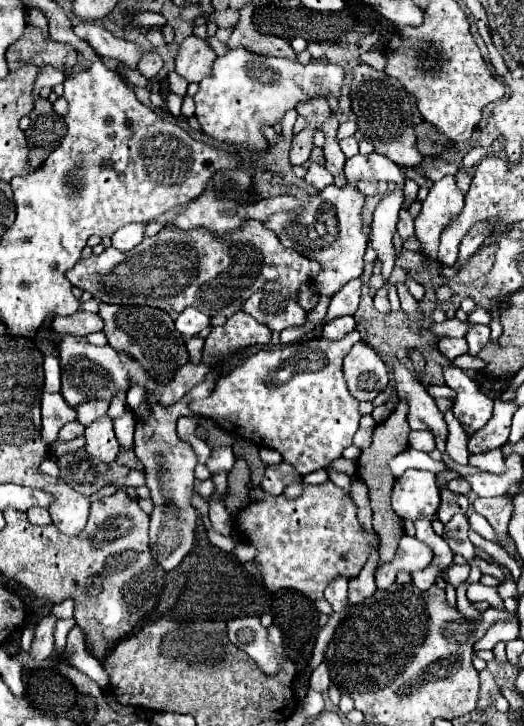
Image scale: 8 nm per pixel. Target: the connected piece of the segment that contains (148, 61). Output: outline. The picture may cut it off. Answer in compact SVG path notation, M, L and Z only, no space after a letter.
M145 52L145 54L141 56L139 64L137 64L137 70L139 70L147 80L151 80L151 78L157 76L157 72L161 70L161 66L163 66L163 60L161 60L161 56L159 56L157 52Z

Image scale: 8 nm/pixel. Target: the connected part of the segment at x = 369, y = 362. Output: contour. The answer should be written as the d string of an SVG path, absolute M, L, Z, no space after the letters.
M357 342L343 360L343 374L353 398L375 400L389 384L389 368L367 344Z

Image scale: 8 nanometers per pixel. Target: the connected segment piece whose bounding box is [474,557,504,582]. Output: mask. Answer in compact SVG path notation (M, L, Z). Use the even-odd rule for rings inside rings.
M475 557L474 561L477 567L480 569L482 575L485 574L492 575L497 579L499 579L500 582L504 581L504 577L503 577L504 574L499 566L492 563L488 563L487 561L478 557Z

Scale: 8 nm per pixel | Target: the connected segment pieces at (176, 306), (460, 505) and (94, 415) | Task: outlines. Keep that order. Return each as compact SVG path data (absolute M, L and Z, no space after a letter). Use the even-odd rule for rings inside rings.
M249 220L241 232L233 232L227 240L217 240L217 236L209 236L209 232L181 232L177 228L163 228L159 234L145 238L139 246L135 246L129 252L119 252L117 248L107 248L103 254L89 258L79 258L77 264L67 270L67 280L81 288L83 292L89 292L93 298L101 298L105 304L139 304L139 306L155 306L165 312L183 312L185 306L201 308L201 312L209 316L231 316L237 310L241 310L243 302L263 288L267 280L275 280L279 284L285 284L293 294L303 282L311 282L313 272L317 272L317 264L313 264L309 258L301 256L299 252L293 252L285 248L277 234L263 226L259 220Z
M443 490L441 492L441 506L439 506L439 510L437 510L437 518L443 522L443 524L447 524L449 520L451 520L451 516L455 516L455 514L465 514L465 510L467 510L467 498L465 496L457 496L457 494L453 494L453 492L449 492L449 490Z
M87 400L87 402L77 406L77 420L83 426L89 426L93 420L97 420L103 414L107 414L107 410L109 410L107 400Z

